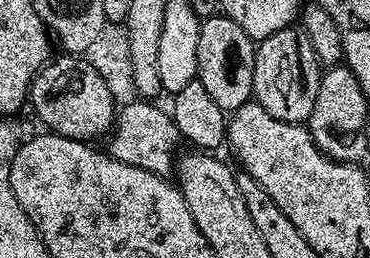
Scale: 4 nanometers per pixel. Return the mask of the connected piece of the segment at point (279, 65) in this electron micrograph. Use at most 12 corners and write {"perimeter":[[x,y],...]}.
{"perimeter":[[299,26],[256,44],[252,95],[304,124],[322,66]]}

